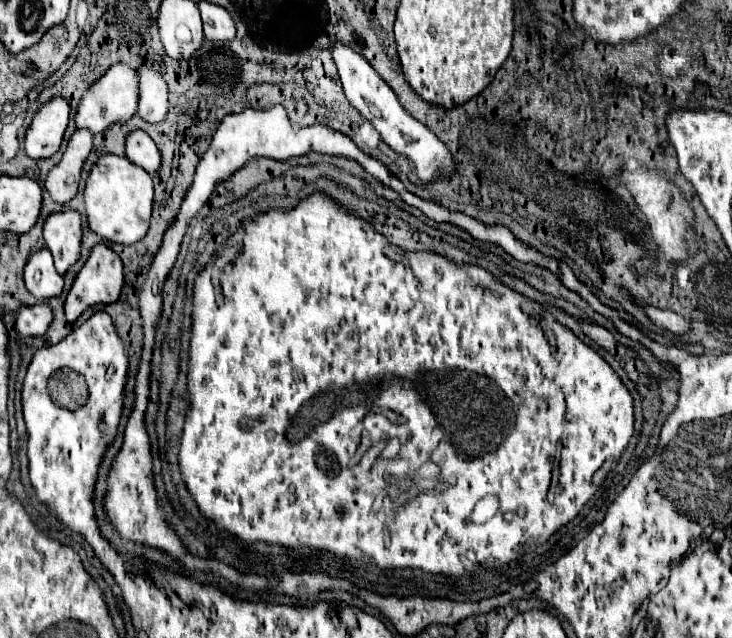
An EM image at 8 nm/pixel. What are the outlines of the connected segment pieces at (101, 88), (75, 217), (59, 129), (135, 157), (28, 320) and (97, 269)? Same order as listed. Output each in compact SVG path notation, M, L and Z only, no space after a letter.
M114 64L110 70L94 82L82 96L78 114L76 114L76 126L88 128L92 134L104 132L112 124L124 124L136 114L138 106L138 86L136 86L136 70L132 70L126 64Z
M64 210L48 216L44 224L46 248L54 256L54 266L58 274L66 274L80 258L82 246L82 218L76 210Z
M60 96L44 104L26 132L26 154L36 160L54 156L60 150L68 120L70 102L66 98Z
M134 130L126 138L126 156L130 162L142 166L146 172L156 174L162 166L160 150L144 130Z
M46 304L22 306L18 312L16 330L20 336L44 336L52 324L52 308Z
M96 244L90 252L88 262L80 270L80 274L76 276L72 290L68 292L68 298L66 298L66 318L68 318L68 322L74 322L88 306L114 304L120 298L122 286L124 286L124 266L122 266L118 252L114 252L106 244Z

